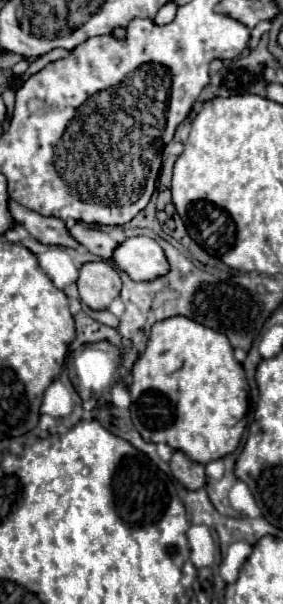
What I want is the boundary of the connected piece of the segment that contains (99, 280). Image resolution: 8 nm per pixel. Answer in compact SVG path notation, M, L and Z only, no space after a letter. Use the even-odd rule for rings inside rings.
M107 261L85 263L79 271L77 287L81 301L93 311L101 311L107 309L115 297L119 297L121 277Z

